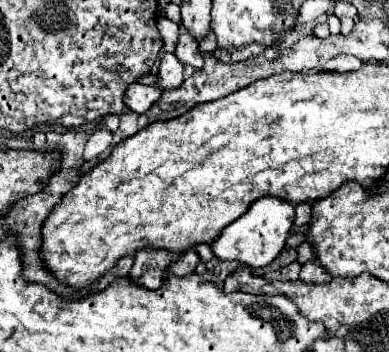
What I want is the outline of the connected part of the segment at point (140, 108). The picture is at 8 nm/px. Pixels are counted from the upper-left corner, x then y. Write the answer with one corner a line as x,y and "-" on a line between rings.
135,82
135,84
127,86
125,104
133,112
145,112
145,110
149,110
149,106
153,106
153,102
157,102
157,98
161,98
161,94
163,92
157,86
147,86
147,84

